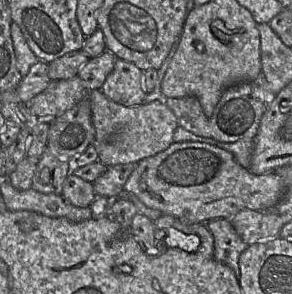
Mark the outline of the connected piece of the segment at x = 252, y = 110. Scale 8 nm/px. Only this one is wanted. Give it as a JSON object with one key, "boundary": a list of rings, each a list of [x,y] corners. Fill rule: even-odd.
{"boundary":[[[263,73],[255,80],[236,84],[226,89],[217,103],[212,116],[207,117],[200,101],[195,96],[165,99],[167,106],[177,117],[179,126],[202,137],[219,142],[233,143],[244,139],[254,139],[261,119],[275,99]]]}

